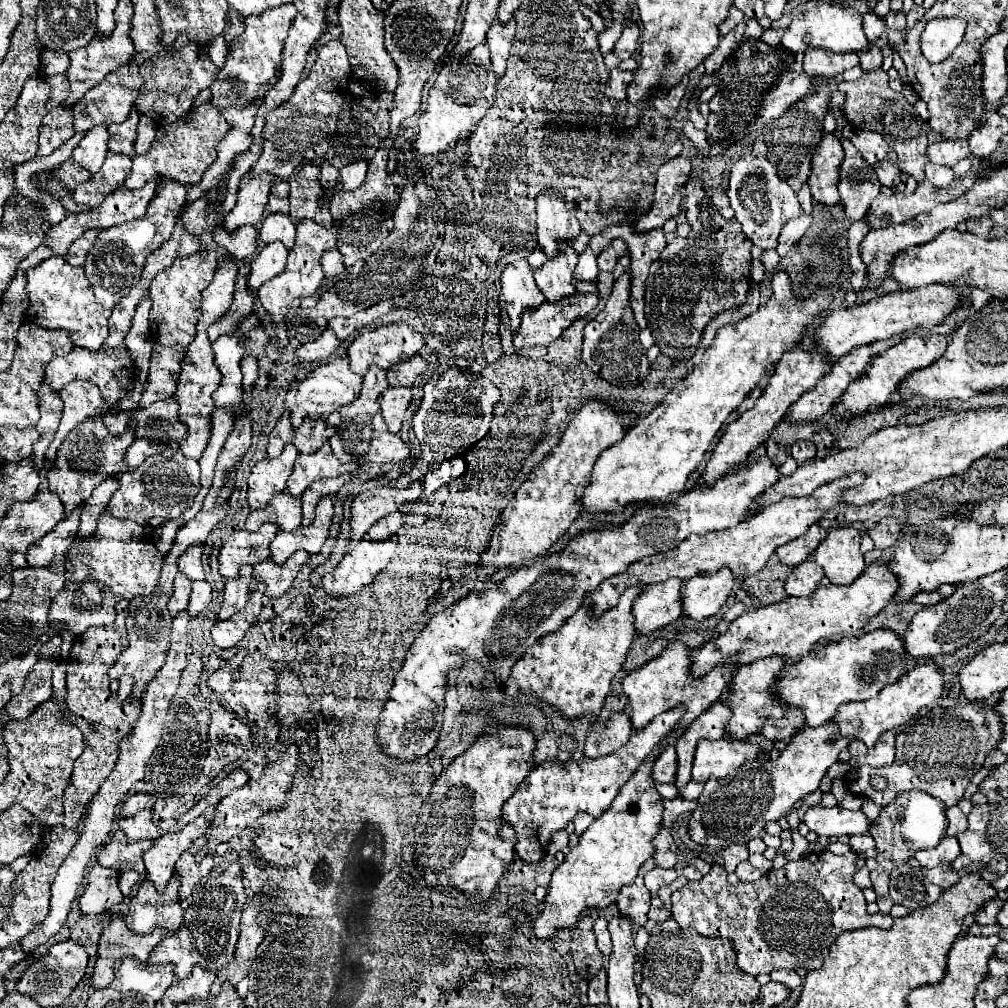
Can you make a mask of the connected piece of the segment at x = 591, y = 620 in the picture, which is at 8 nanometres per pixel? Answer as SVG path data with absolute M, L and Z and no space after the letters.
M642 588L624 590L620 602L600 616L594 616L594 604L590 604L590 596L586 596L584 604L566 620L562 628L558 628L558 632L546 634L514 664L506 682L506 694L516 698L516 688L522 694L534 692L538 698L556 706L566 718L582 714L596 718L602 710L604 698L608 696L610 682L622 668L626 652L634 640L636 628L630 608L640 592Z

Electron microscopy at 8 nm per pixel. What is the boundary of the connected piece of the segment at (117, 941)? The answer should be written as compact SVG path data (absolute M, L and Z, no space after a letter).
M112 916L110 924L104 928L100 942L98 942L98 958L96 958L96 966L94 966L94 974L92 974L92 986L94 988L108 986L114 978L112 966L120 958L134 956L142 962L148 960L148 954L162 940L162 936L164 936L162 928L154 928L150 934L144 934L144 936L132 934L126 928L124 918Z

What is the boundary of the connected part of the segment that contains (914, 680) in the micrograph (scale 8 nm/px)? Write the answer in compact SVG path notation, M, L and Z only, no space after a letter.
M926 660L918 664L914 670L900 676L900 680L896 680L894 684L882 688L878 698L842 704L842 708L838 708L838 716L834 718L834 722L840 726L840 736L862 740L866 746L872 748L872 744L880 738L882 732L896 730L898 726L906 724L920 708L936 702L942 696L942 692L944 692L944 672L932 660Z

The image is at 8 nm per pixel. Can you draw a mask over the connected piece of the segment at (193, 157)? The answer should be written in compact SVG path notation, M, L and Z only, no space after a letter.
M202 104L200 108L188 112L186 116L182 116L180 120L160 126L154 138L152 148L134 158L134 166L130 176L126 178L124 186L126 188L142 188L148 180L152 180L154 176L168 176L180 184L188 184L194 186L202 180L206 168L210 168L210 164L214 164L216 160L216 144L226 136L226 132L230 132L230 124L226 124L226 118L220 116L220 112L216 108L210 108L208 104Z

